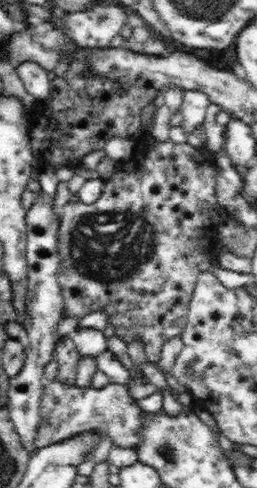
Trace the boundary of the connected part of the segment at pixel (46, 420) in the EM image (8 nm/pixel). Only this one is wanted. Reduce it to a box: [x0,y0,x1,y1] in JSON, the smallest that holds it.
[34,382,146,449]

